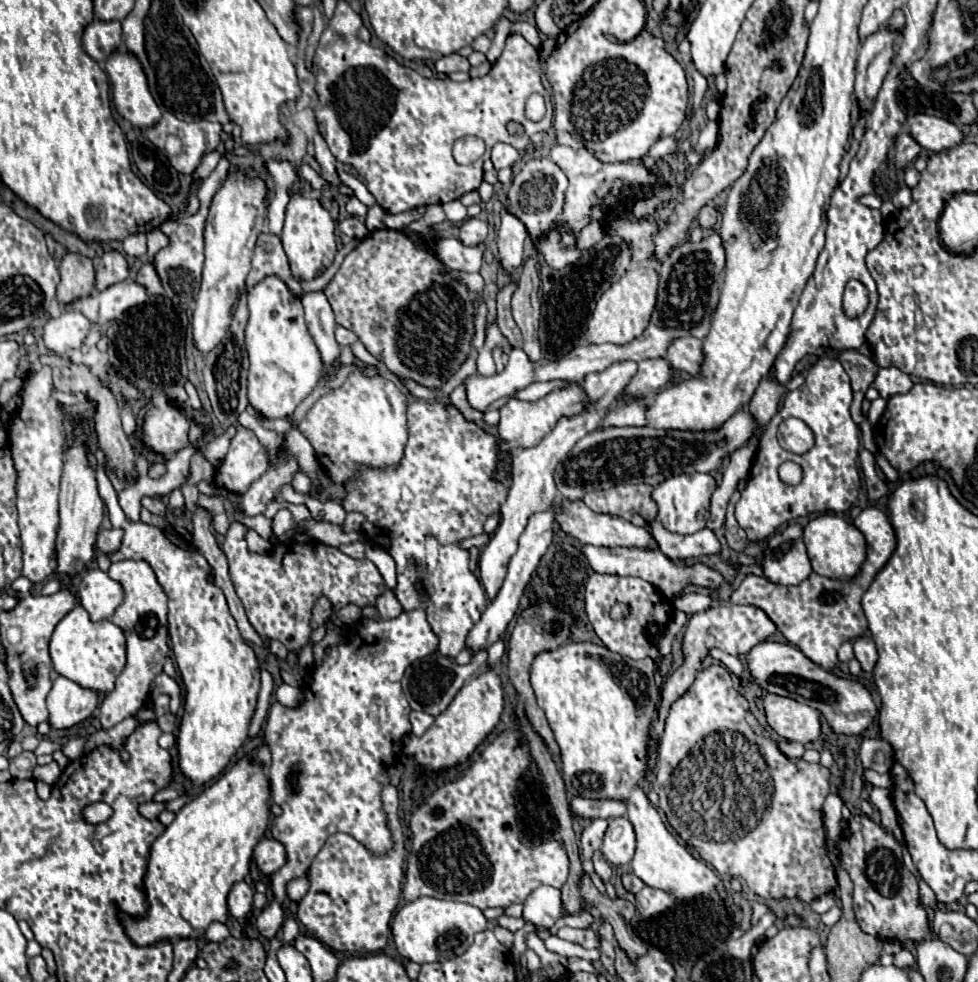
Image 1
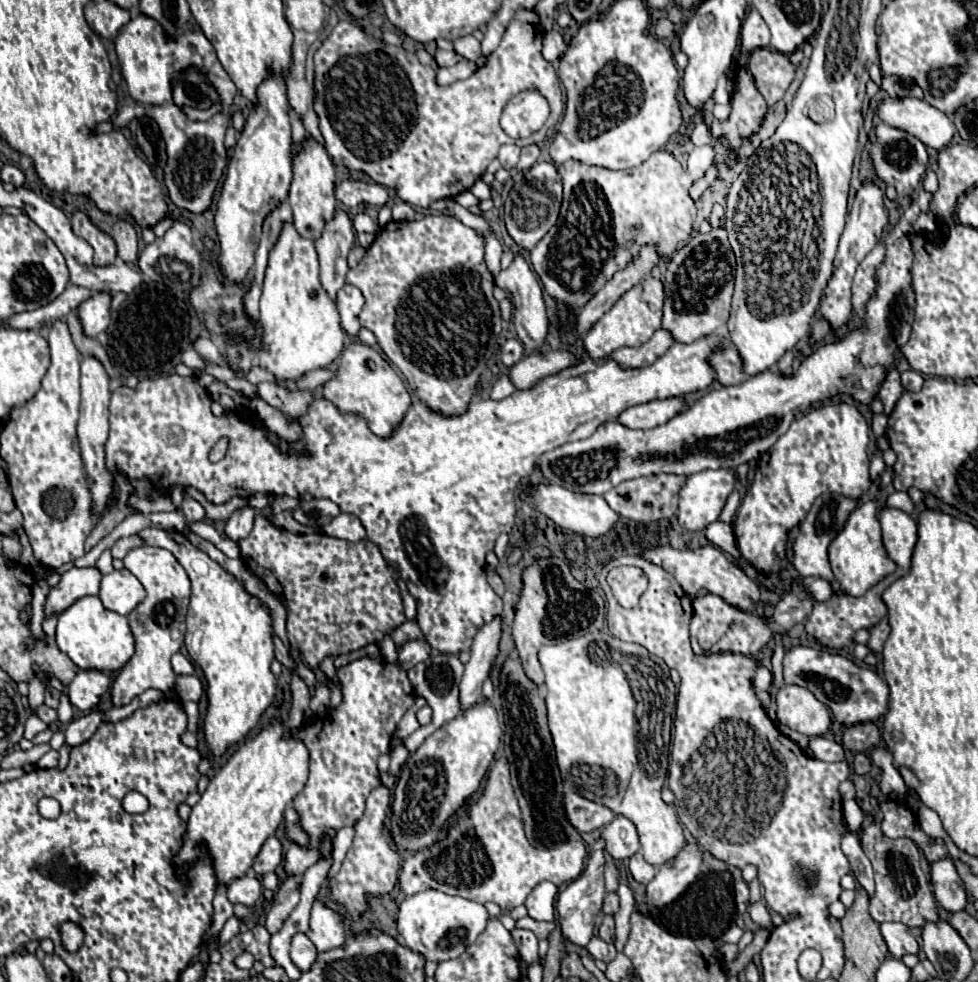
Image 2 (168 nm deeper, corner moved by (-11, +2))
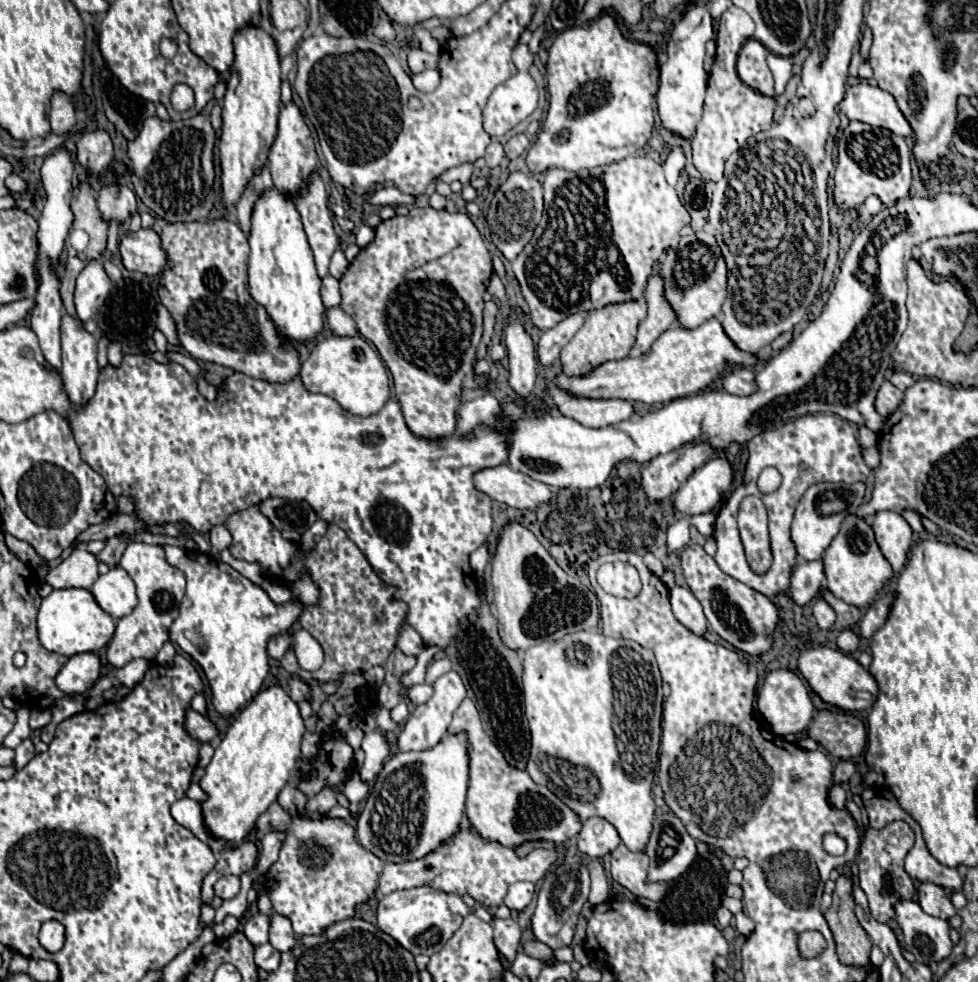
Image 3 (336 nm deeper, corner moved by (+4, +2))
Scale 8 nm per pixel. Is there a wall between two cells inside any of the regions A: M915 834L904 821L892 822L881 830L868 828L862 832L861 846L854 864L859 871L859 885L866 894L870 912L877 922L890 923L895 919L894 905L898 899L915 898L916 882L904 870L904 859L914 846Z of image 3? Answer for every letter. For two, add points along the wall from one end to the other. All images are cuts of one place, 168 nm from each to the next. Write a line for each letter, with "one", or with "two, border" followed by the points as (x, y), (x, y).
A: one

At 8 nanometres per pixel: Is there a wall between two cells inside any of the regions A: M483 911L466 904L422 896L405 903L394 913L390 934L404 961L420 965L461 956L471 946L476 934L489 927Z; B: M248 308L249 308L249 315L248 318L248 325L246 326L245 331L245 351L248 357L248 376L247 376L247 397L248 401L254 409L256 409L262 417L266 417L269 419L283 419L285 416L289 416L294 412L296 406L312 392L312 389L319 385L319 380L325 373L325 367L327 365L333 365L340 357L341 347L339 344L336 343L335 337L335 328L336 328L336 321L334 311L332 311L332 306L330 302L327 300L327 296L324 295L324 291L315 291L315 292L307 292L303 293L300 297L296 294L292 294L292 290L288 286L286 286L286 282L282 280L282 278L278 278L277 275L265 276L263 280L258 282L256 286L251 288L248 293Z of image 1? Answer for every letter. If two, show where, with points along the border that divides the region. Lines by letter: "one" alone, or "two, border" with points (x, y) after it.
A: one
B: two, border (299, 297), (308, 331), (319, 350), (321, 360), (326, 365)

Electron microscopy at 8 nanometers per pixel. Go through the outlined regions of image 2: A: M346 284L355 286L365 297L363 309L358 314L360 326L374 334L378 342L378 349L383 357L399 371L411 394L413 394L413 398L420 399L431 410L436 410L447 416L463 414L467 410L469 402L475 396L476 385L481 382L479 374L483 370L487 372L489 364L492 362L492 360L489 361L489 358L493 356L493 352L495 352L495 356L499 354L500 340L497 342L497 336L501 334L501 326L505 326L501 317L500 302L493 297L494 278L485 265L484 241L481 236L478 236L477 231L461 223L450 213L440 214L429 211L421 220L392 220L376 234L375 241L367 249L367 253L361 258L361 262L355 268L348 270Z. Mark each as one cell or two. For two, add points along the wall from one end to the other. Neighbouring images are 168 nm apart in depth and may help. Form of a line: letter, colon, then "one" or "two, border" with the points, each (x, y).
A: one

